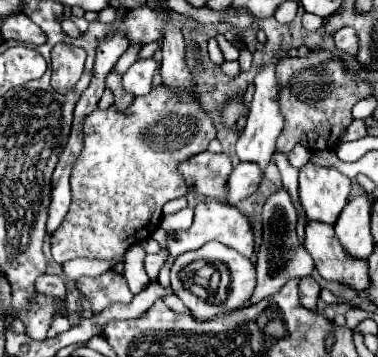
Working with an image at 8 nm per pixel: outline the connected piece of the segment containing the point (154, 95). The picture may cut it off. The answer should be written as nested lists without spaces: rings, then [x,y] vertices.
[[[165,85],[153,89],[145,97],[135,97],[131,109],[123,113],[97,109],[87,115],[83,123],[83,151],[71,171],[71,207],[59,229],[51,235],[53,259],[59,265],[77,257],[113,259],[121,257],[131,245],[151,237],[161,223],[163,205],[175,197],[187,195],[187,185],[183,183],[177,165],[183,159],[191,159],[191,155],[205,151],[213,139],[215,127],[207,111],[203,111],[203,105],[185,93],[173,95]]]

